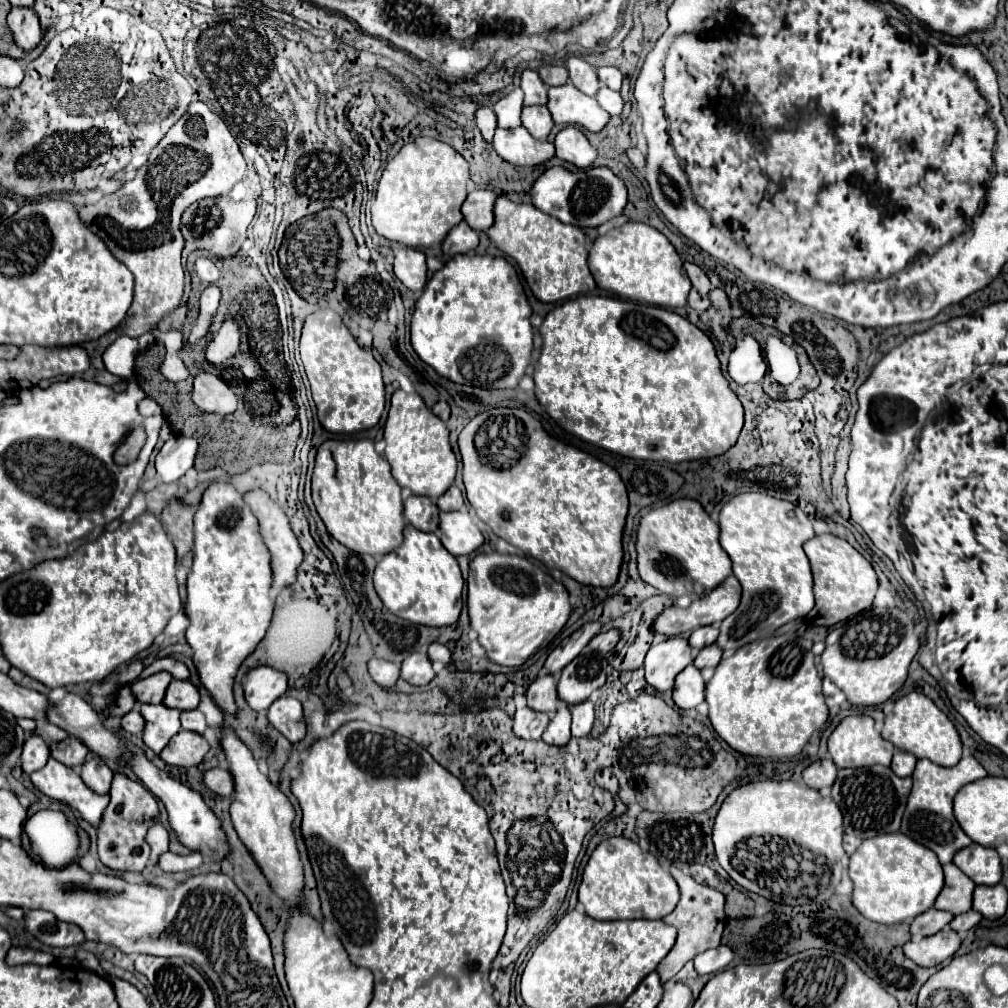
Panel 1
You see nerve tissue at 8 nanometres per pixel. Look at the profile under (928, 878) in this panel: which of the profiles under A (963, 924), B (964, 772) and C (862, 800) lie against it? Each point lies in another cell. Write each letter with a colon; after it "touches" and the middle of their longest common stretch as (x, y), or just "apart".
A: apart
B: touches (922, 845)
C: touches (883, 833)

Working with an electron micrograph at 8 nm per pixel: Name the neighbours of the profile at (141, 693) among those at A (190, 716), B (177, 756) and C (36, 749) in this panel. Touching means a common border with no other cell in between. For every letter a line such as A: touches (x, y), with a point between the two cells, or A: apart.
A: apart
B: apart
C: apart

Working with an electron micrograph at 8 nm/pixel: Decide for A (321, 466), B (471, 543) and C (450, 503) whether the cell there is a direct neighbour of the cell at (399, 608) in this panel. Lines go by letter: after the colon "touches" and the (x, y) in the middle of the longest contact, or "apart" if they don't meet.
A: touches (399, 545)
B: touches (445, 547)
C: apart

